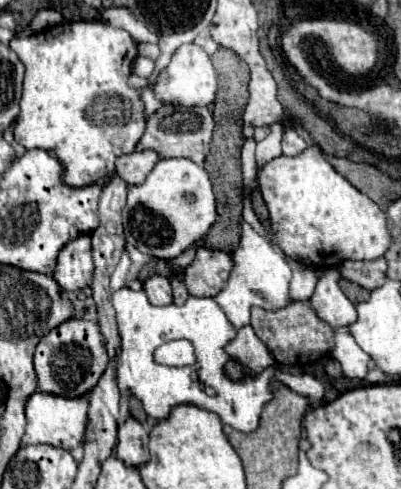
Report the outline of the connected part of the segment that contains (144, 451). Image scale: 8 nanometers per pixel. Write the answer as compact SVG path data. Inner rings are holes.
M132 415L118 427L116 455L118 459L122 459L126 465L132 465L132 467L138 467L150 459L148 433Z

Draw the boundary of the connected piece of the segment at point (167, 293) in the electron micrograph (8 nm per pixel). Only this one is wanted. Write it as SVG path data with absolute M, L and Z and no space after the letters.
M152 275L144 281L144 291L154 305L170 305L172 303L172 289L170 281L160 275Z

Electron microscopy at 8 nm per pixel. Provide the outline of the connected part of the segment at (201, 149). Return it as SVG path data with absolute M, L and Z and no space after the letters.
M162 105L154 115L146 121L146 131L142 139L138 141L138 151L142 149L154 149L162 157L186 157L198 165L204 163L208 151L210 151L210 139L212 139L212 113L208 107L184 107L184 105Z

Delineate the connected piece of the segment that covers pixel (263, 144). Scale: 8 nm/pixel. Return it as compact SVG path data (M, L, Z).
M280 121L278 123L270 123L268 129L270 129L268 137L264 141L260 141L258 147L256 147L256 161L258 161L258 165L266 165L274 157L282 155L282 149L280 149L280 141L282 141L282 133L284 133L282 123Z

